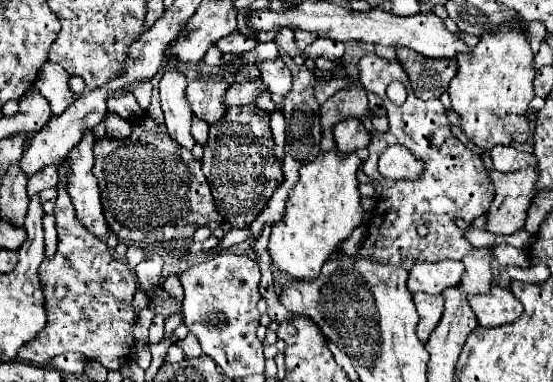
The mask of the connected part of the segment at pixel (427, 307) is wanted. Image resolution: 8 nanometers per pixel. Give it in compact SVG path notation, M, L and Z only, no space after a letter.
M415 294L413 296L417 314L419 314L419 324L417 324L417 336L421 342L429 340L429 334L435 330L443 316L443 296L431 296L431 294Z

